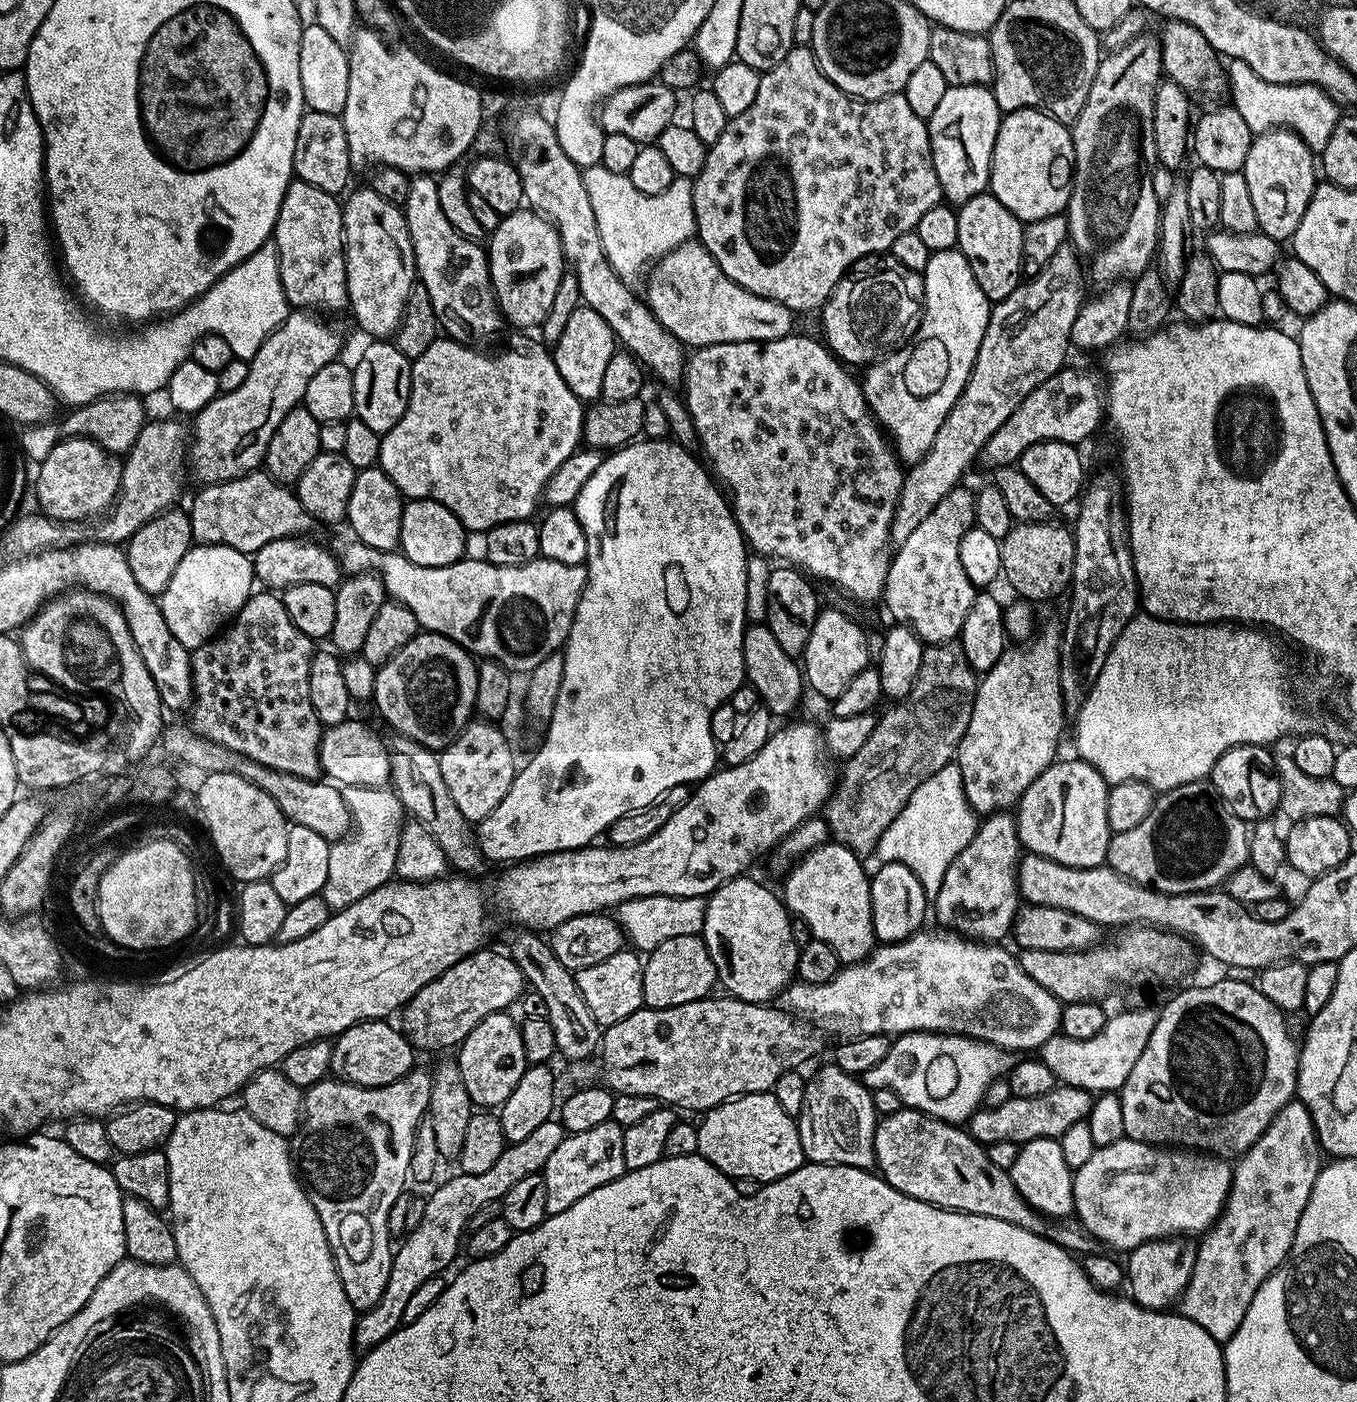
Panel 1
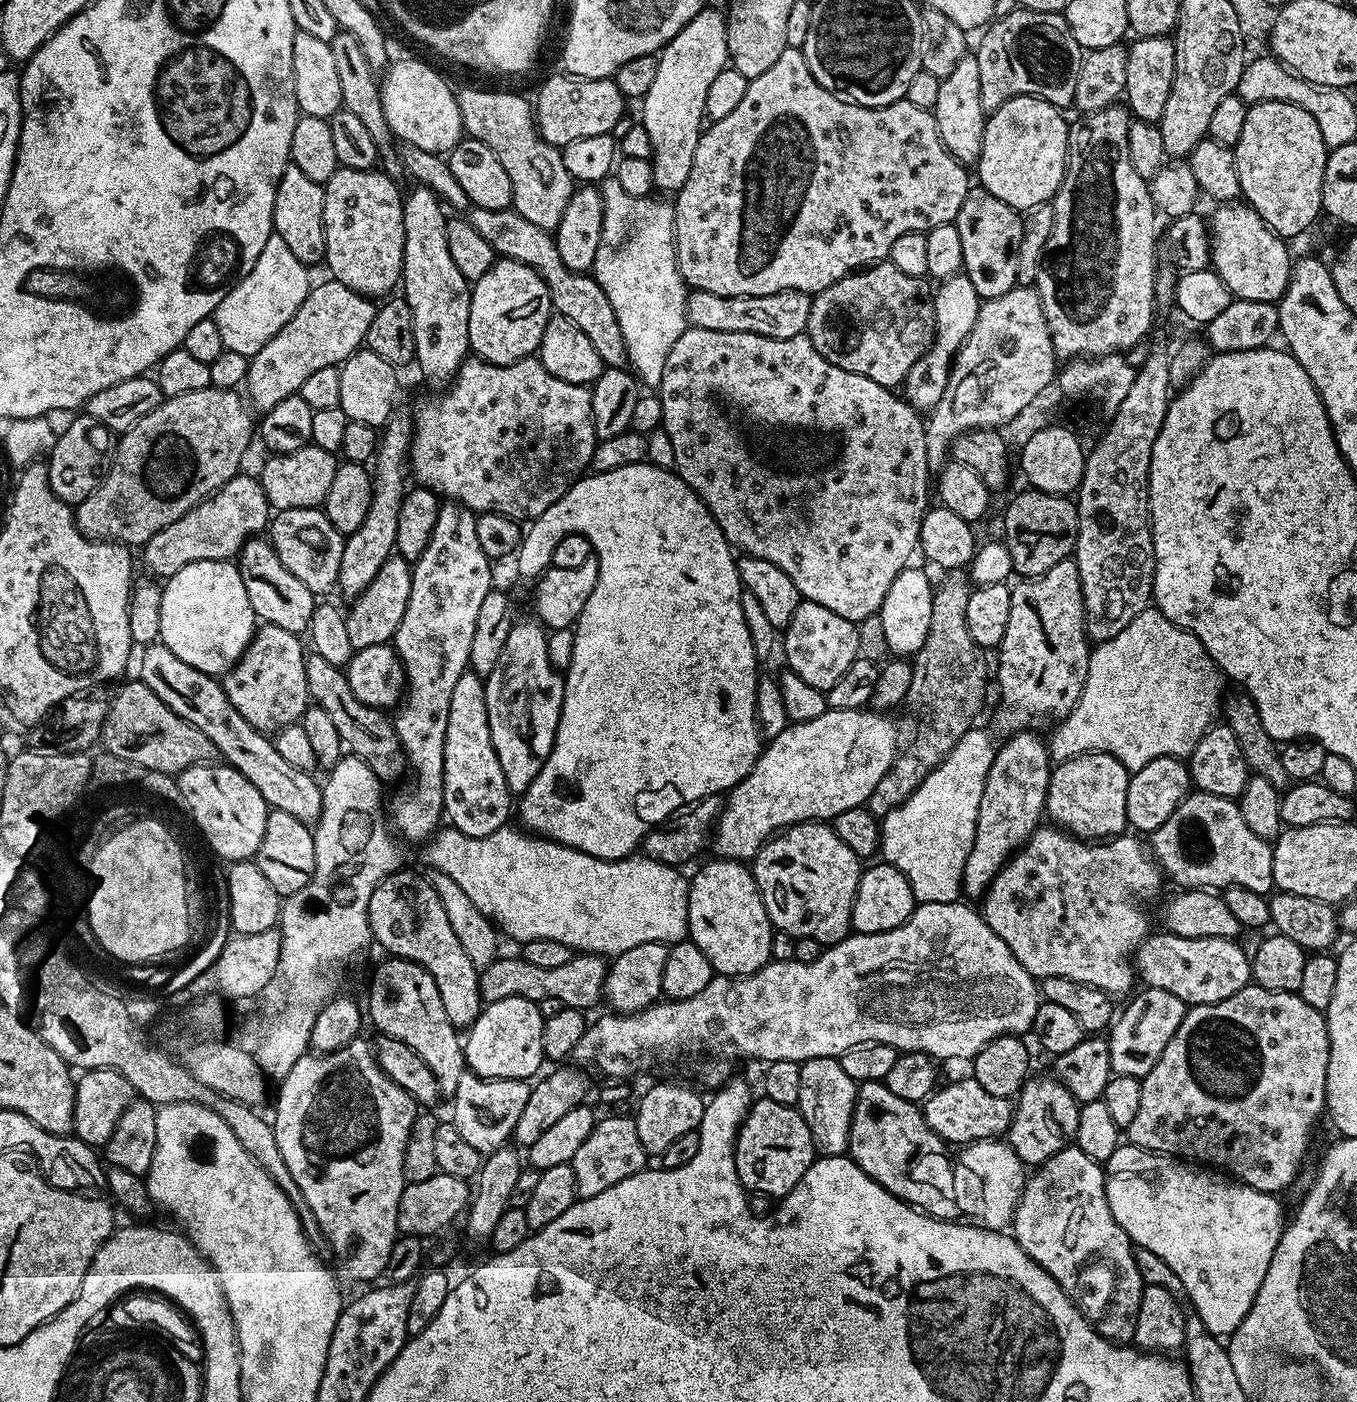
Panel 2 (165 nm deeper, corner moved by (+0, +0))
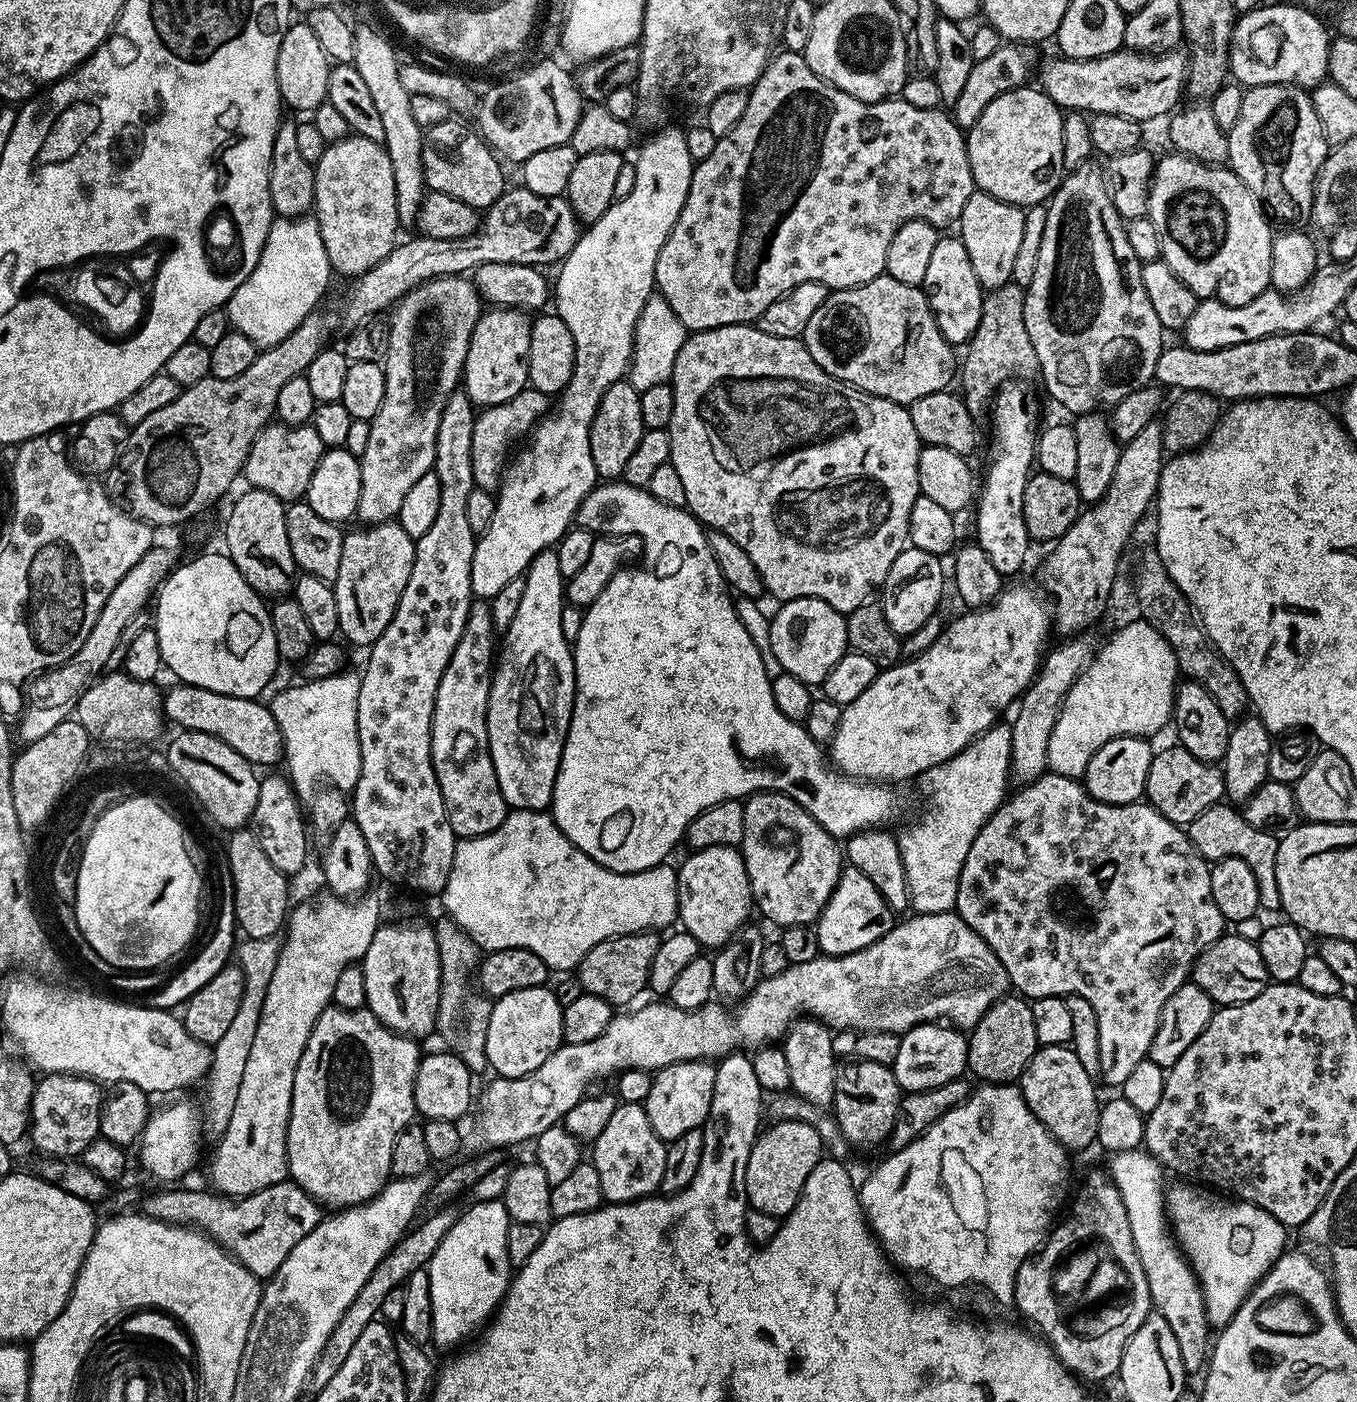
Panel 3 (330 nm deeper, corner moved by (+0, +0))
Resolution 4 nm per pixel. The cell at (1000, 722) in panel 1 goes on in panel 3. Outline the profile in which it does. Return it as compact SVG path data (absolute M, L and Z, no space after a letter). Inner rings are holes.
M1156 422L1147 424L1142 434L1121 447L1118 470L1114 470L1108 493L1095 504L1085 507L1070 530L1051 545L1052 553L1040 568L1040 580L1048 591L1051 623L1055 631L1057 628L1061 632L1061 637L1087 633L1088 627L1107 610L1112 587L1116 584L1116 571L1120 568L1120 555L1144 511L1153 507L1160 470L1165 463L1161 425Z

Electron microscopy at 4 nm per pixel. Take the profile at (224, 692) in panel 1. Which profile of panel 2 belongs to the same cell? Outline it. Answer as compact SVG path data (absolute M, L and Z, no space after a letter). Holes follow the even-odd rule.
M261 623L256 632L252 635L252 641L248 644L244 657L222 677L224 693L230 698L234 710L265 734L275 733L277 730L286 727L288 724L295 724L304 715L308 709L310 697L307 684L307 662L305 660L306 644L304 644L299 635L290 630L282 630L282 626Z

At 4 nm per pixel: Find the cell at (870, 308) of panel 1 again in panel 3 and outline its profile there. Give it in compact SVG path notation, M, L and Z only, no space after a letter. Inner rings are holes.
M887 274L853 288L829 291L828 297L814 310L802 337L810 350L810 358L843 384L852 384L871 396L886 398L895 404L911 406L926 394L943 392L958 372L958 360L952 357L953 345L949 344L942 330L938 330L936 315L928 305L928 294L923 287L898 282Z

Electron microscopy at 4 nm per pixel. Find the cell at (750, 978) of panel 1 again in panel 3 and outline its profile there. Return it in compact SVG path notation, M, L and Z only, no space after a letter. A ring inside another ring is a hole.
M710 846L709 848L697 848L684 860L684 865L679 865L676 873L676 883L681 885L680 889L680 914L678 917L679 923L682 925L683 931L694 934L694 938L699 944L708 950L719 950L740 931L741 928L745 927L749 923L748 915L754 912L754 901L752 899L752 887L750 886L750 878L746 874L746 866L744 865L744 857L735 847L727 848L726 846Z

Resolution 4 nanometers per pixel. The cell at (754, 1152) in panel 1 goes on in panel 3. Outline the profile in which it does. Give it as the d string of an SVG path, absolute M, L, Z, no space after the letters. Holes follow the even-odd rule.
M778 1120L769 1123L769 1128L759 1133L746 1162L746 1174L744 1175L744 1193L748 1196L748 1207L763 1214L783 1218L789 1216L803 1194L806 1186L806 1178L810 1178L810 1170L818 1166L826 1149L820 1141L820 1135L814 1125L807 1124L801 1120Z

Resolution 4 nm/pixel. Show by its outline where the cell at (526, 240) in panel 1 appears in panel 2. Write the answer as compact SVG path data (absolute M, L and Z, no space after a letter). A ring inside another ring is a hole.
M497 259L471 290L468 347L479 359L508 366L539 353L542 330L554 309L546 282L533 268L517 260Z

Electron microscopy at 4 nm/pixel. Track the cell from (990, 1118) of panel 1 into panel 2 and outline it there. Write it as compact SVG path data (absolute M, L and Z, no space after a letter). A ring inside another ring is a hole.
M971 1078L956 1080L945 1088L937 1087L927 1100L923 1101L924 1121L934 1134L938 1134L949 1146L967 1146L979 1140L994 1140L1003 1137L1012 1124L1013 1101L986 1094L982 1086Z

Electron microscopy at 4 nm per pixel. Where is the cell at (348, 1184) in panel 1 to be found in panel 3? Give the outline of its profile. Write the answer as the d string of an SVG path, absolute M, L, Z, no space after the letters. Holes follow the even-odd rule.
M329 1006L318 1018L318 1022L306 1042L306 1050L302 1050L298 1070L294 1070L294 1090L290 1102L286 1150L288 1151L288 1176L295 1180L299 1188L309 1192L321 1205L329 1204L332 1210L352 1208L356 1204L364 1204L367 1200L373 1200L388 1183L392 1176L390 1154L394 1150L394 1138L407 1124L413 1123L414 1117L417 1115L414 1102L414 1078L418 1074L422 1049L416 1044L419 1043L413 1037L401 1036L399 1032L387 1028L373 1012L368 1011L367 1007L338 1008Z

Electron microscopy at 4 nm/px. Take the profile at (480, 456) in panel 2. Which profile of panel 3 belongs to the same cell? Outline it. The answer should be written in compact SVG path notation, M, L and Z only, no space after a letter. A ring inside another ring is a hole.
M529 386L514 398L510 398L510 402L493 408L485 408L477 415L474 422L474 446L472 447L476 487L489 490L499 489L500 477L503 476L505 467L509 463L510 453L517 447L516 440L523 441L531 433L537 421L549 415L548 404L550 404L549 397L539 392L537 388Z

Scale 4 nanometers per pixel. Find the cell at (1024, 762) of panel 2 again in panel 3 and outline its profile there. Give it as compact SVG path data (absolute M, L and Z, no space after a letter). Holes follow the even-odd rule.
M1076 634L1065 639L1058 648L1049 651L1043 657L1036 673L1036 679L1029 684L1023 696L1019 697L1015 705L1016 717L1010 720L1012 738L1010 740L1010 762L1008 771L1013 785L1023 786L1033 784L1037 778L1045 775L1048 768L1048 747L1050 734L1054 734L1054 722L1064 704L1070 686L1080 677L1081 672L1095 658L1098 651L1097 641L1091 640L1091 635Z

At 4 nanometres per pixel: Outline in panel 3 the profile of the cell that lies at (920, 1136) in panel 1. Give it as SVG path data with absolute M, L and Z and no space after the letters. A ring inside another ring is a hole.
M849 1059L837 1067L830 1108L841 1134L853 1149L872 1148L891 1137L901 1095L900 1083L889 1065Z

